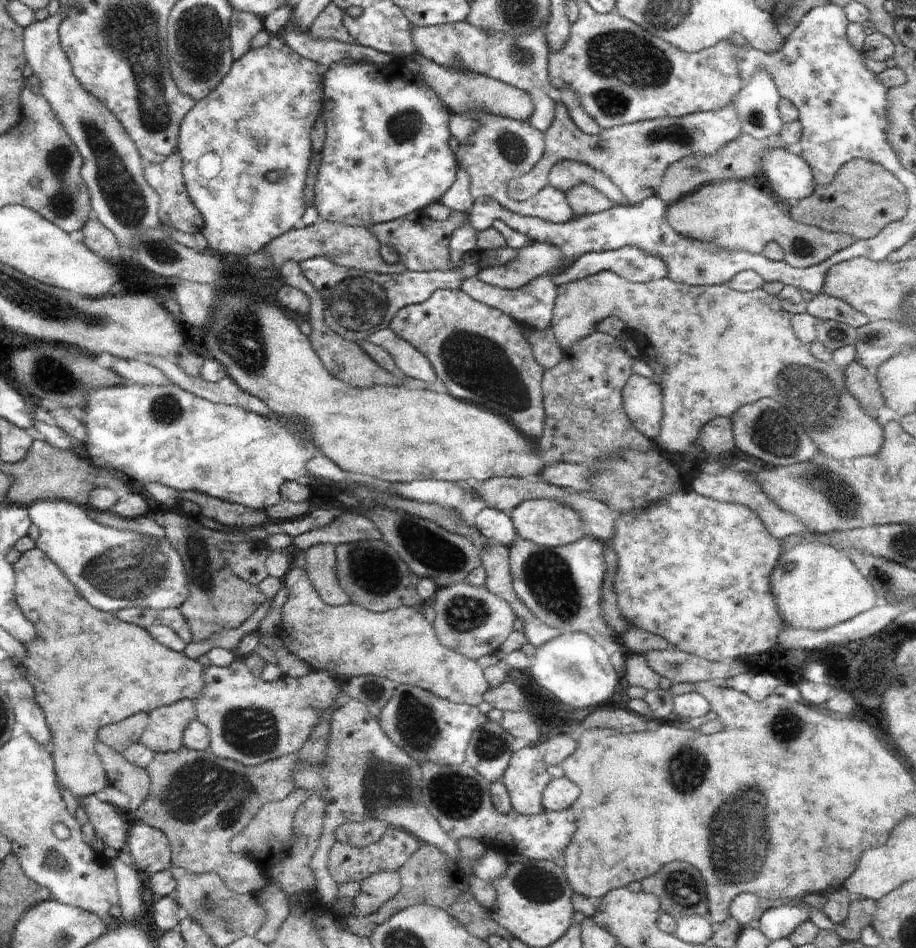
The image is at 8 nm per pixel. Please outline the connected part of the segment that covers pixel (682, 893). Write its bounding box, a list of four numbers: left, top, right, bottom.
[640,862,708,918]

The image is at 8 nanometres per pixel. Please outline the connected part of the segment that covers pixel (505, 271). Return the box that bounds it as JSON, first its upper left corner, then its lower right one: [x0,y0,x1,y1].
[478,241,568,290]

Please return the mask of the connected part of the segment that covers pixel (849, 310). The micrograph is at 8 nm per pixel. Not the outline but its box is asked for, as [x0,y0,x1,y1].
[807,293,869,329]

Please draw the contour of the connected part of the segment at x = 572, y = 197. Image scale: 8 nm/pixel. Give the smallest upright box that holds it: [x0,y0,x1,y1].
[564,184,615,217]

